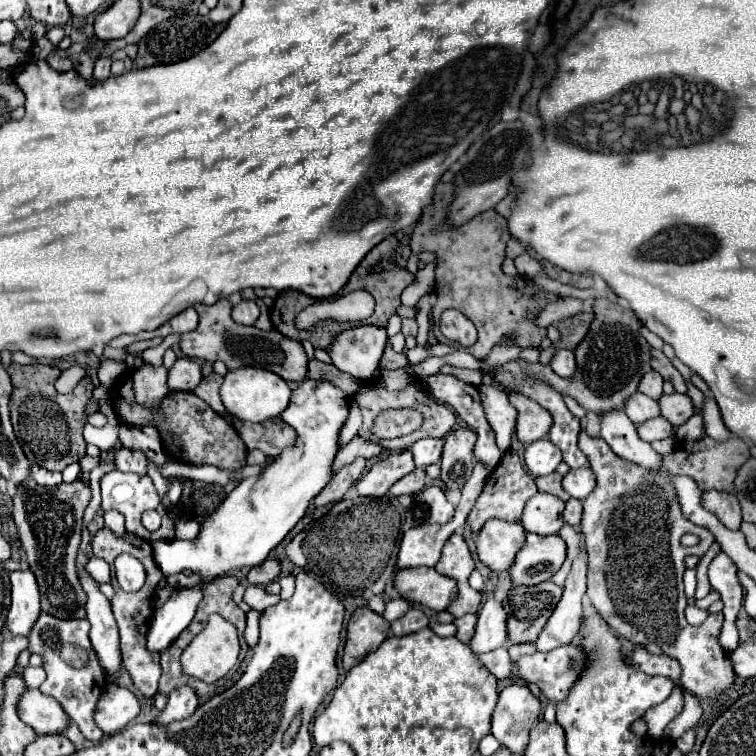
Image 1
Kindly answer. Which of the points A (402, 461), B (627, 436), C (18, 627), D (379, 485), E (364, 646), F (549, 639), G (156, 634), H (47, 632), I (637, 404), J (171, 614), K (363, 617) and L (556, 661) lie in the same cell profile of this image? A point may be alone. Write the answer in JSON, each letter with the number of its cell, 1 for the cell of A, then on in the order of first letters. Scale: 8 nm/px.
{"A":1,"B":2,"C":3,"D":1,"E":4,"F":5,"G":6,"H":7,"I":8,"J":6,"K":4,"L":9}

